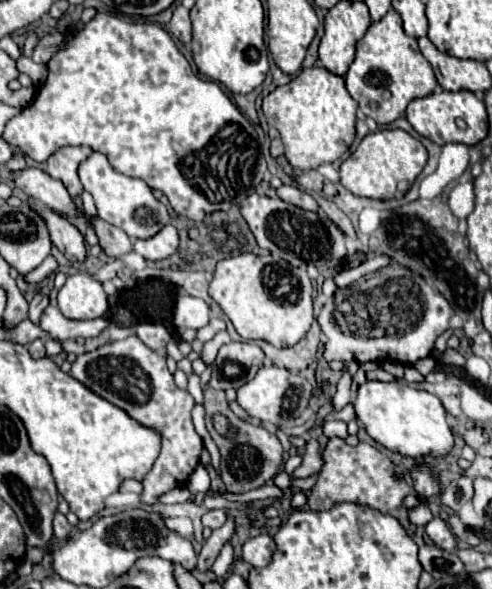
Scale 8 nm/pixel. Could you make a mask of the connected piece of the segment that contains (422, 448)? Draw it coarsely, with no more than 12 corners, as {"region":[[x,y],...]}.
{"region":[[366,380],[356,418],[382,446],[442,456],[440,400],[406,382]]}

